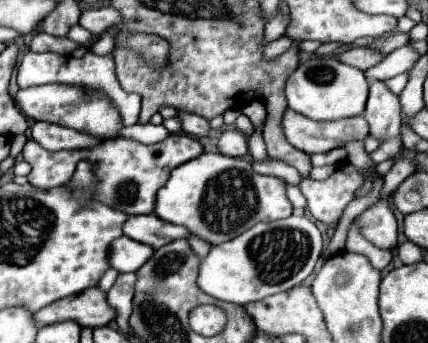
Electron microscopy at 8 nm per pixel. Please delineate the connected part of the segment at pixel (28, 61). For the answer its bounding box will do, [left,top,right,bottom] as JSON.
[17,50,140,126]

